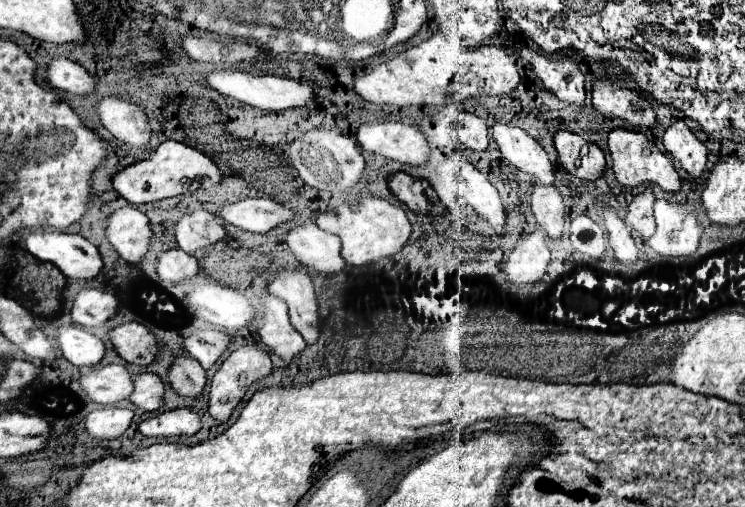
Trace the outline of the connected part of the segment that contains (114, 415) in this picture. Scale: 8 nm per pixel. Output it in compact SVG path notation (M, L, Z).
M98 409L92 411L86 419L86 431L96 439L116 439L120 437L132 423L134 411L132 409Z

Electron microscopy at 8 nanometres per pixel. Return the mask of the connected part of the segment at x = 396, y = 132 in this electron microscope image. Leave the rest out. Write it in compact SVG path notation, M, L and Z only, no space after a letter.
M400 121L364 123L360 125L356 139L364 151L412 167L422 167L430 157L426 137L416 127Z

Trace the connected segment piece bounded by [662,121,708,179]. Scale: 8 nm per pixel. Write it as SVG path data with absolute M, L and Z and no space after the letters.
M674 121L666 133L664 133L664 147L666 151L676 157L682 165L682 169L692 177L702 177L708 161L706 147L696 139L696 135L690 131L690 127L684 121Z

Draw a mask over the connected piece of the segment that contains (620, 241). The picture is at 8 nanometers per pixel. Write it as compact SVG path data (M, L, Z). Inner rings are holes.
M608 207L604 211L604 225L608 229L608 241L614 251L614 259L624 265L634 265L638 261L638 249L632 239L630 227Z

